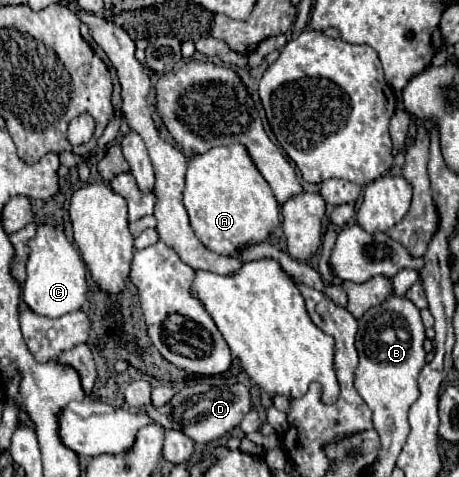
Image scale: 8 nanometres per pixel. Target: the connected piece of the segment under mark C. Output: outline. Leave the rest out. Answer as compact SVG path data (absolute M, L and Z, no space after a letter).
M52 215L38 225L36 237L28 241L30 255L26 263L26 283L22 287L24 303L38 315L44 317L62 317L66 313L78 311L86 301L86 265L78 253L78 249L68 241L64 231L56 229Z

